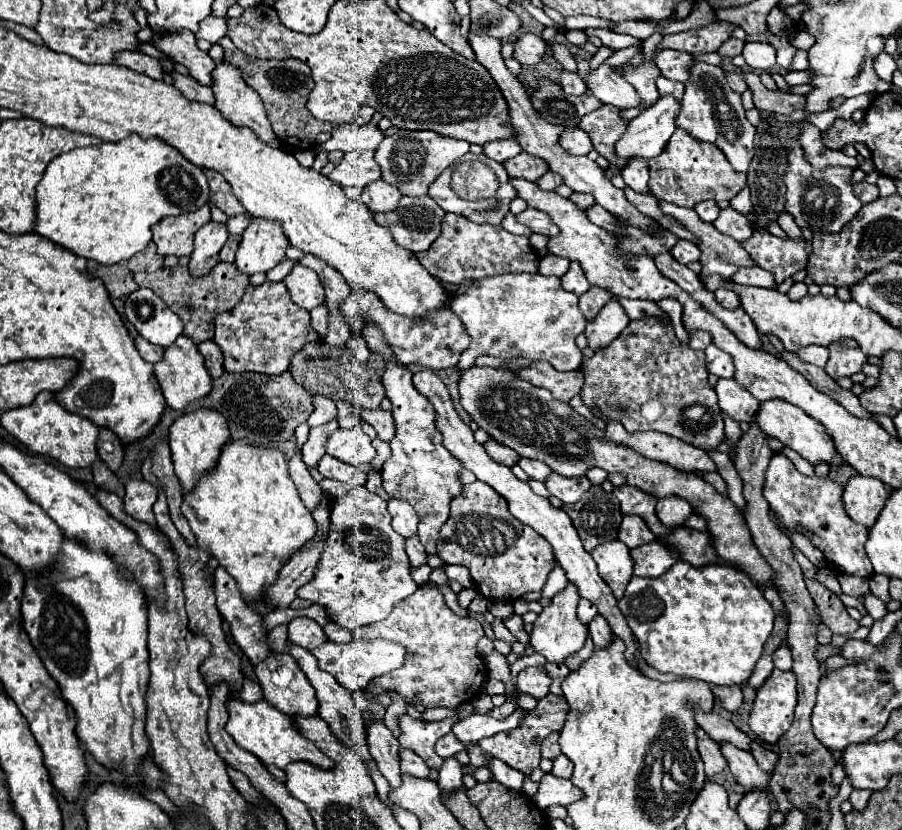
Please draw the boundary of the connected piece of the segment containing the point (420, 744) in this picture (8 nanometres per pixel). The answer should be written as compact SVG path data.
M465 702L459 706L459 712L455 716L439 720L439 722L423 722L423 720L415 720L415 718L403 714L399 718L399 726L403 730L399 736L399 744L401 744L401 748L409 748L409 750L417 752L429 768L439 770L443 764L443 758L435 754L435 742L443 734L447 734L455 722L459 722L461 718L467 718L473 712L475 712L473 704Z

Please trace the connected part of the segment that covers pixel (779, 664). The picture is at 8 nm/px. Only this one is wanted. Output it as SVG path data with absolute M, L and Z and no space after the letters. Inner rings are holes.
M781 644L781 646L773 652L773 664L775 664L775 668L791 670L791 662L793 662L793 658L791 658L789 646L783 646L783 644Z

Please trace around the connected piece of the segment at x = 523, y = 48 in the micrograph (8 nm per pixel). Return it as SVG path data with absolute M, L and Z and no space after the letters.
M523 32L515 42L513 58L521 66L535 66L535 64L541 62L541 58L545 54L545 48L547 48L547 44L543 42L543 38L539 38L531 32Z

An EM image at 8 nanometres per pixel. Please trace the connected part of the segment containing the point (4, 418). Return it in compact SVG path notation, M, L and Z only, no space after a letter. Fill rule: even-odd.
M39 392L29 406L7 410L1 414L1 426L29 452L49 456L67 468L89 468L97 460L95 442L99 428L93 422L67 412L61 404L57 404L53 392Z

